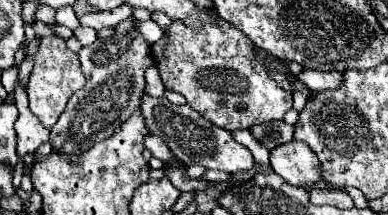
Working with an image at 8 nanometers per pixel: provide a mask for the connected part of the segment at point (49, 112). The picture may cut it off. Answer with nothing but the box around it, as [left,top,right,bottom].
[27,21,85,129]

